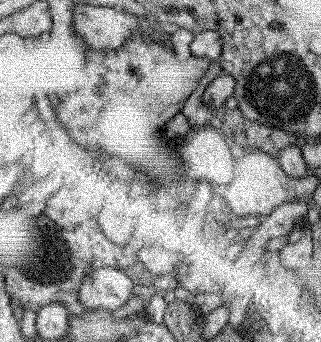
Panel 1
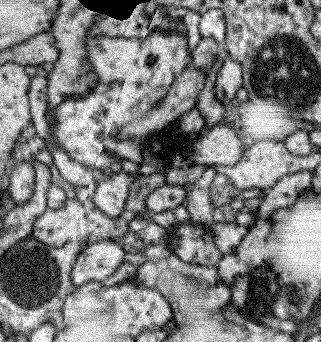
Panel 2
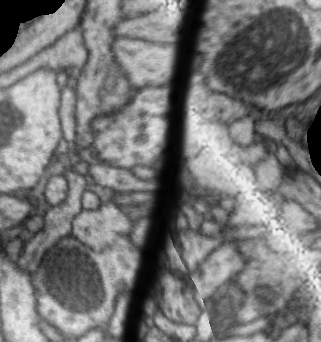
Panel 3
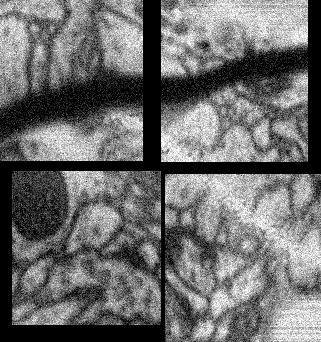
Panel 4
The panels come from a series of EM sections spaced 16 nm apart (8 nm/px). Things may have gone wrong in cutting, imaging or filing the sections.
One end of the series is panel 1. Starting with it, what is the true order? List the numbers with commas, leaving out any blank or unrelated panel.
1, 2, 4, 3

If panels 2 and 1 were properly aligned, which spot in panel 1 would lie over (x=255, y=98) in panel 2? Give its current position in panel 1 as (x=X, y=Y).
(x=245, y=107)

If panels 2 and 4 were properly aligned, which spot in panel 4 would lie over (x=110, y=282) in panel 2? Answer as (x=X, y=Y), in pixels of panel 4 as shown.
(x=106, y=252)

